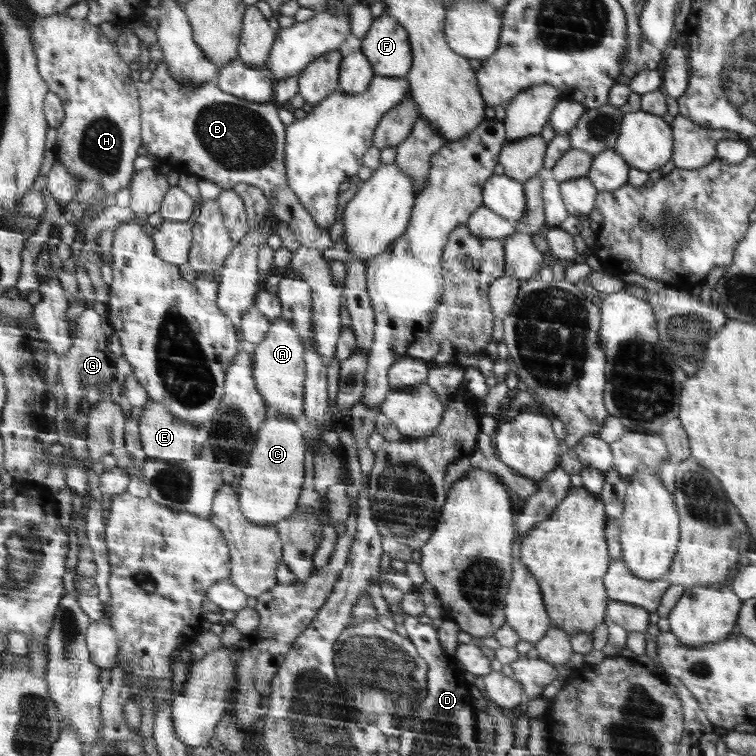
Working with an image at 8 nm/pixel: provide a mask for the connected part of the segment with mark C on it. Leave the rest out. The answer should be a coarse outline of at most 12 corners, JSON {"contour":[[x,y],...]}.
{"contour":[[290,417],[260,426],[240,478],[243,515],[292,515],[306,474],[304,434]]}

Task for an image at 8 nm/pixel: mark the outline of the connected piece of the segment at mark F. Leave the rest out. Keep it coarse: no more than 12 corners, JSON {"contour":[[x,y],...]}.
{"contour":[[383,14],[361,39],[374,74],[406,77],[406,30]]}

